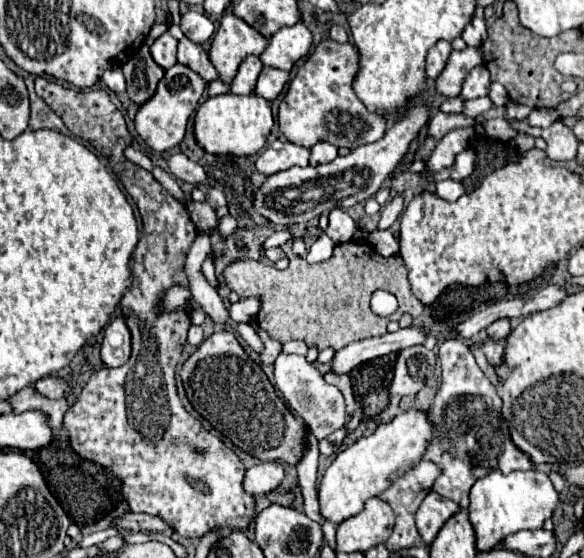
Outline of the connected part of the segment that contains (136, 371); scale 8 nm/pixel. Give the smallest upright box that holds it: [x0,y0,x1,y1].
[34,77,254,537]

